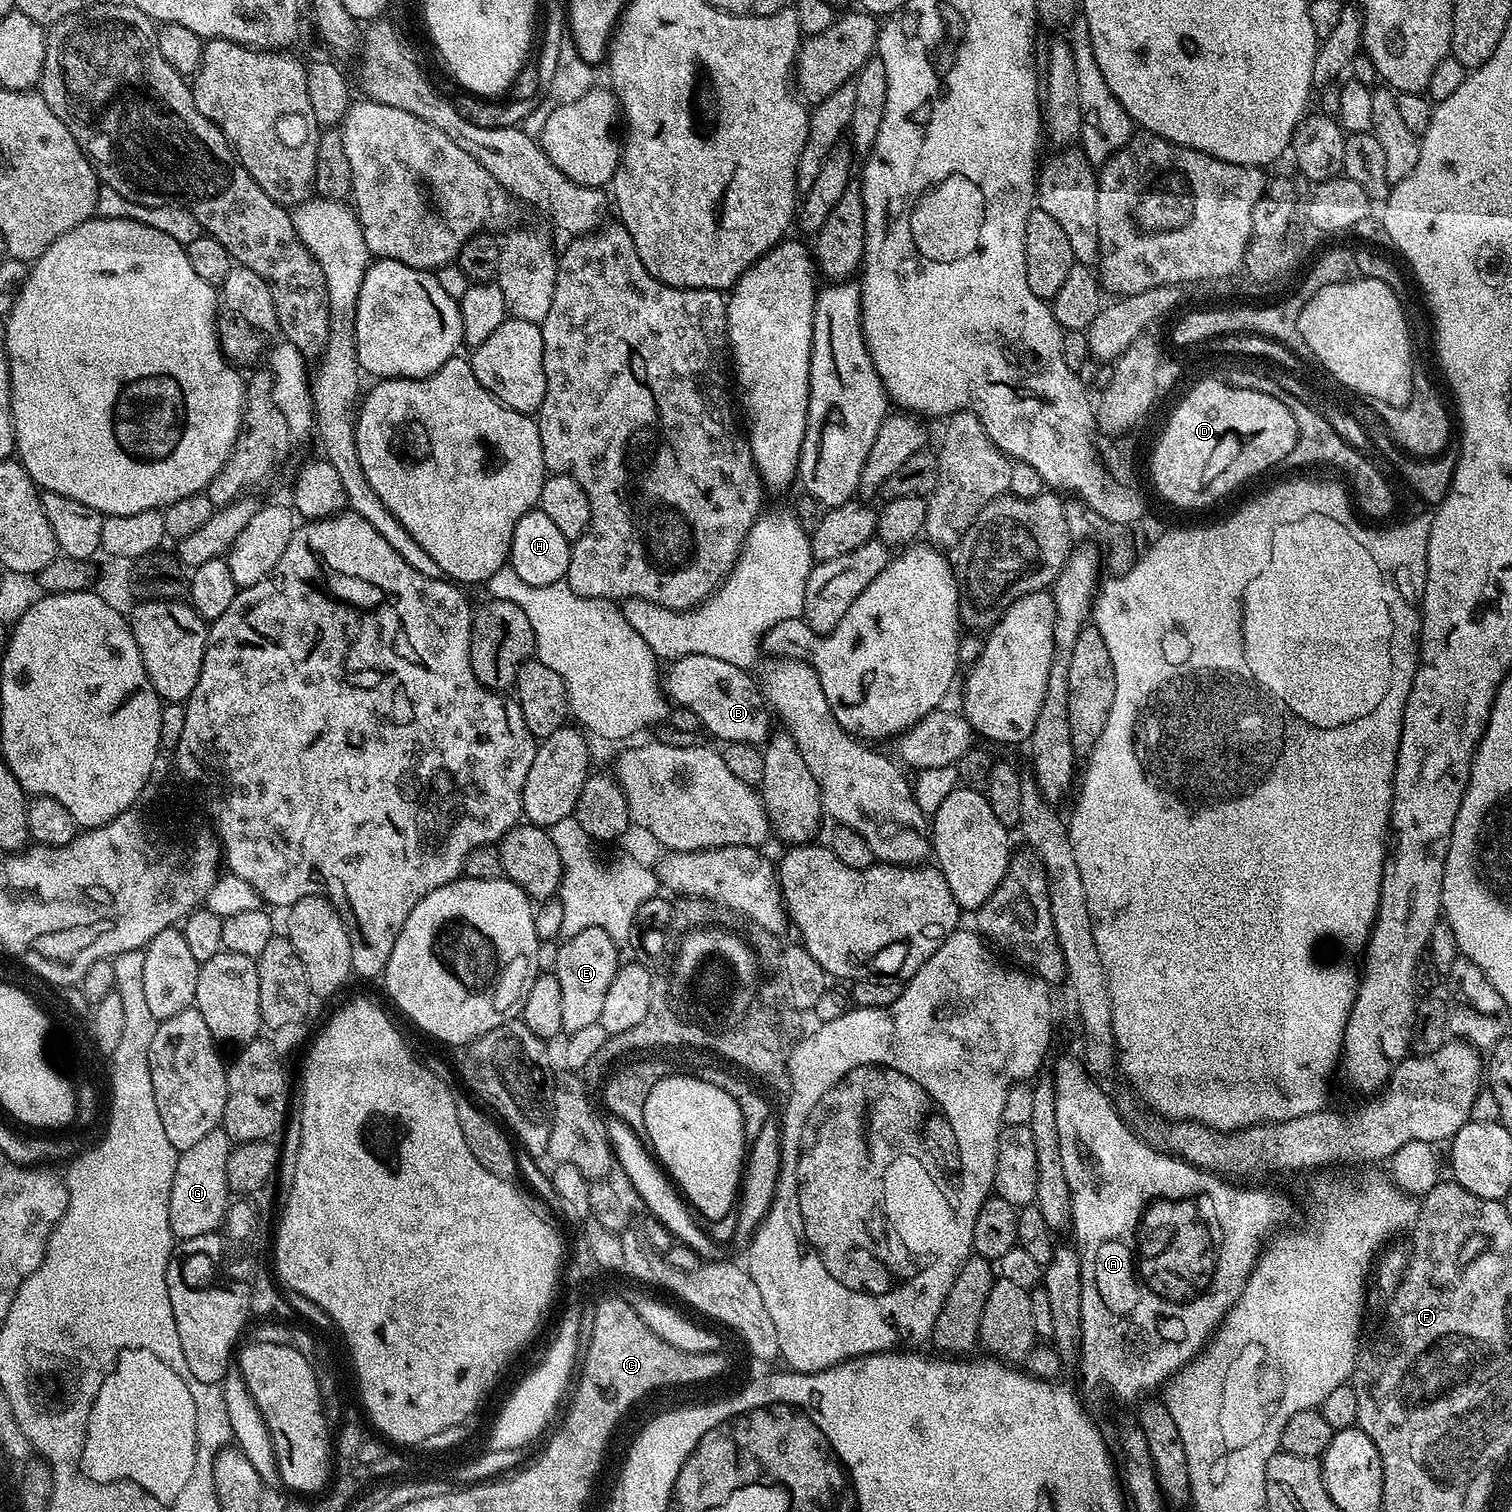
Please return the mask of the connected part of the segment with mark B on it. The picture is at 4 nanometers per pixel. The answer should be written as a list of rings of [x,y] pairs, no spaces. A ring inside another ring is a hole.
[[[690,654],[686,658],[678,658],[667,665],[662,676],[662,687],[671,703],[681,708],[689,708],[697,721],[720,742],[742,742],[743,744],[763,745],[770,735],[768,728],[769,709],[766,701],[758,691],[758,684],[748,677],[749,673],[738,666],[730,666],[730,662],[722,662],[722,658],[706,658],[706,654]]]

